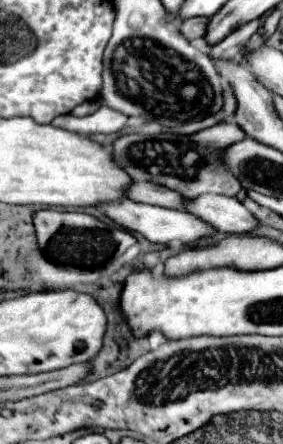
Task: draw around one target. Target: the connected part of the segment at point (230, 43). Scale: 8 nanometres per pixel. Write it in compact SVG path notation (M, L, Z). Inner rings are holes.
M252 20L252 22L238 26L232 34L228 34L224 40L220 40L218 44L212 46L210 56L212 58L226 58L226 60L236 58L240 54L240 50L244 48L244 44L250 40L252 34L258 32L260 26L262 26L262 20Z

